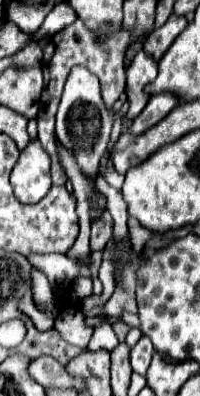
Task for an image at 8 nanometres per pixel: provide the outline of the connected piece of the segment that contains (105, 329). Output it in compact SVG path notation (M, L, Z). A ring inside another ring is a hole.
M100 313L96 317L98 317L98 325L94 327L94 333L90 343L88 343L88 349L92 349L92 351L94 349L112 351L118 345L118 337L116 337L116 333L114 333L114 329L112 329L112 325L110 325L110 321L108 321L108 317L104 313Z

